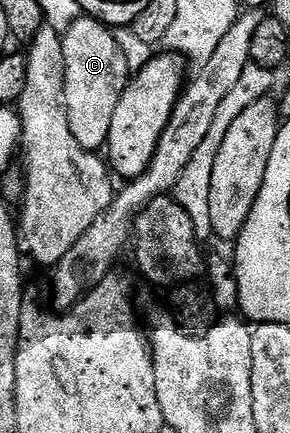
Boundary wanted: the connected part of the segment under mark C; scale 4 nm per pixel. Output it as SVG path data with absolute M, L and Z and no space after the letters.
M81 16L62 35L62 39L69 128L81 148L102 151L113 124L113 112L117 112L117 100L121 100L129 81L127 58L119 47L118 37L98 18Z

